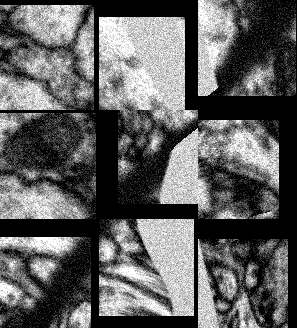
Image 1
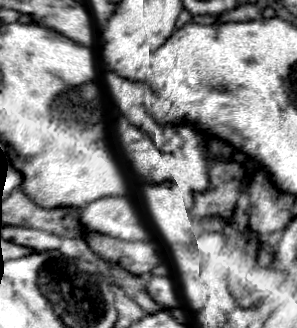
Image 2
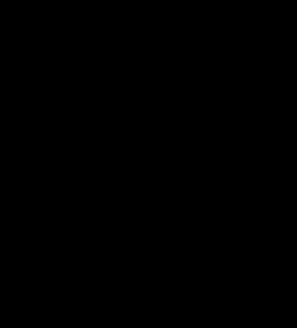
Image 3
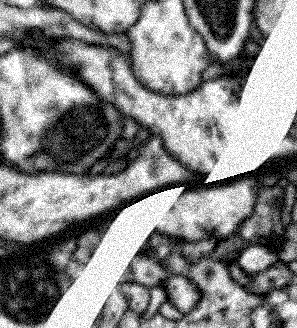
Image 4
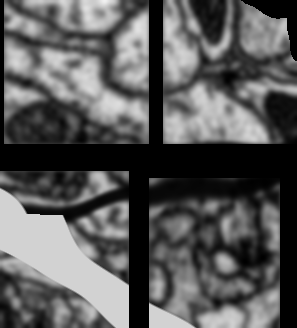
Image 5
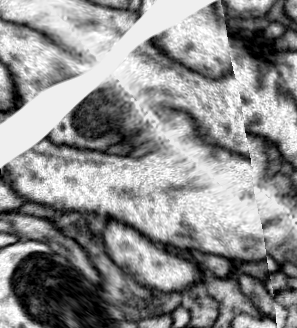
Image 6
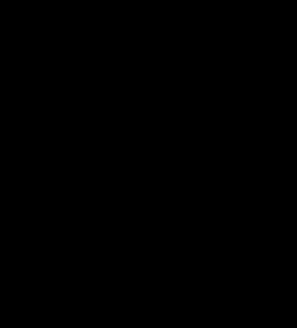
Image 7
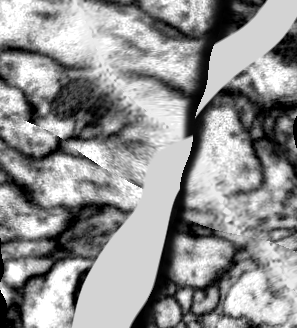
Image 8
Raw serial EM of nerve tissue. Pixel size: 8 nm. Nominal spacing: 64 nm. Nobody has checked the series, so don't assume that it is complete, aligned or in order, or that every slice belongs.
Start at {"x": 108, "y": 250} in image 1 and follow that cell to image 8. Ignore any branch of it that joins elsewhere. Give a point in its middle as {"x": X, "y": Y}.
{"x": 169, "y": 312}

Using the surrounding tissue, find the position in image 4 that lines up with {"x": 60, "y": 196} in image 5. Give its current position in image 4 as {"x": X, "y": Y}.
{"x": 102, "y": 173}

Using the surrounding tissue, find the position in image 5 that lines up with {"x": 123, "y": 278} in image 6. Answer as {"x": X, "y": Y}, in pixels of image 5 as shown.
{"x": 18, "y": 281}

